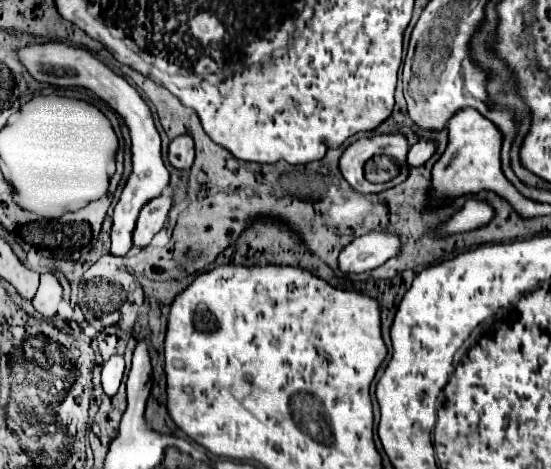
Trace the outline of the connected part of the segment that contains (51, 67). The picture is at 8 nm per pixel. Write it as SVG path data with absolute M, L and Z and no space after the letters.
M34 42L34 44L24 44L16 48L18 62L28 70L28 74L46 84L54 86L84 86L92 90L96 96L106 100L128 124L130 128L130 138L132 138L132 174L122 190L120 202L114 208L114 226L112 226L112 248L110 252L116 256L126 256L128 250L132 248L132 232L136 226L136 218L140 208L160 196L168 184L170 184L170 172L164 166L162 152L160 152L160 134L154 126L152 112L148 104L142 100L142 96L132 88L122 76L114 74L106 64L96 60L88 50L70 46L64 42Z

